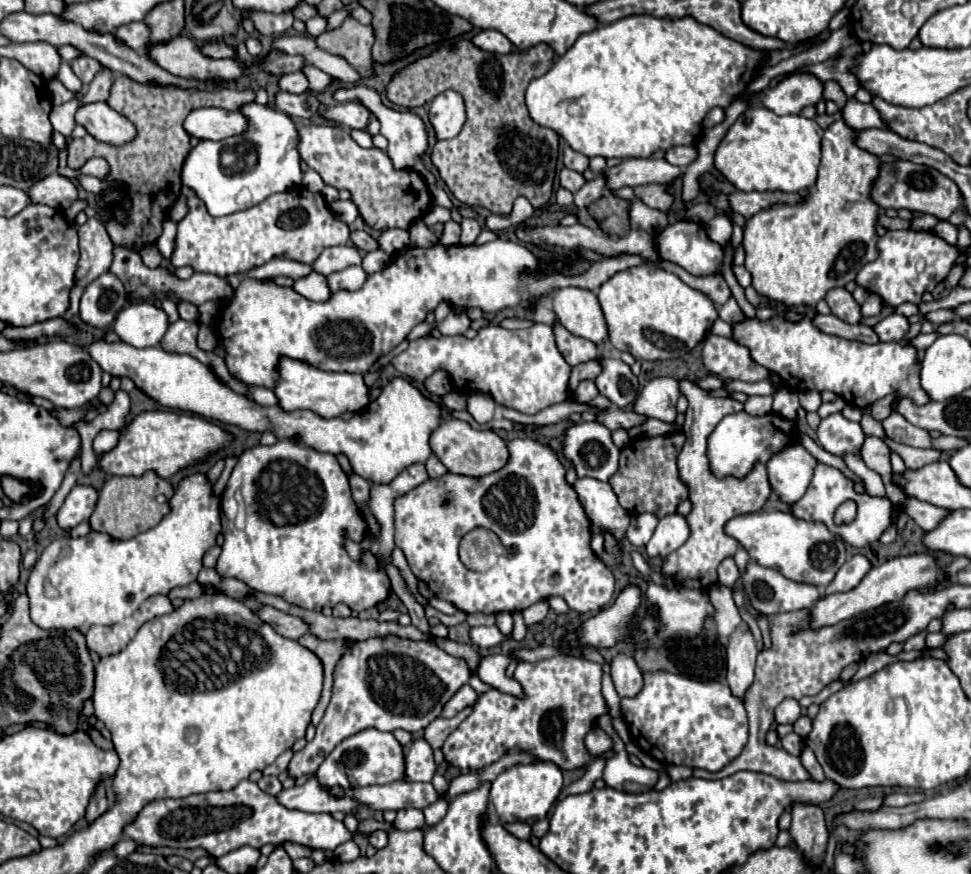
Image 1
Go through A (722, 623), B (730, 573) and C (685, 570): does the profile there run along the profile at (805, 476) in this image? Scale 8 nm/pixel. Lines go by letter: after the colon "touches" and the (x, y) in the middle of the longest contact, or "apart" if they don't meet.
A: apart
B: apart
C: touches (768, 480)

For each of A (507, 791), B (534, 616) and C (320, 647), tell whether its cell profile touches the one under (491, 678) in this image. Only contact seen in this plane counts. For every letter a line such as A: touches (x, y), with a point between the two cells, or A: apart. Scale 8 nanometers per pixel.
A: apart
B: apart
C: apart

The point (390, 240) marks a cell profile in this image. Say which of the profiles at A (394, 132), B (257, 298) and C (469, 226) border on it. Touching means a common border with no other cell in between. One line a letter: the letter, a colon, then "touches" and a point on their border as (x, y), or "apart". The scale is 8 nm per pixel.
A: apart
B: touches (401, 253)
C: apart

